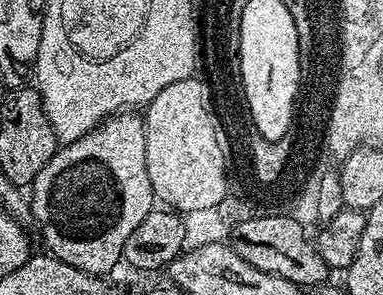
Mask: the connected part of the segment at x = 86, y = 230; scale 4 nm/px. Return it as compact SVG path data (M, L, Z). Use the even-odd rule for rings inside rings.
M133 110L118 112L116 116L109 117L108 120L101 123L95 130L91 130L83 138L79 138L71 144L58 147L56 154L51 158L51 162L47 162L47 166L43 166L43 170L39 170L39 174L33 179L31 185L30 209L33 212L32 223L41 231L41 240L49 247L46 249L52 255L58 256L63 262L67 262L67 266L75 266L79 270L90 272L93 276L104 277L106 274L109 274L105 272L111 271L117 263L119 265L122 263L125 255L125 243L127 238L131 238L131 230L135 230L135 226L139 226L139 222L143 222L143 218L147 218L147 214L154 211L154 208L153 187L151 186L151 178L147 174L145 121Z

